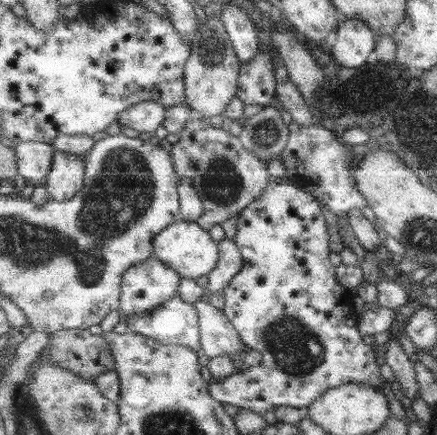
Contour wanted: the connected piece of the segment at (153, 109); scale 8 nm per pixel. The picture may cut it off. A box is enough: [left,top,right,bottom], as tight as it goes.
[119,100,168,133]

